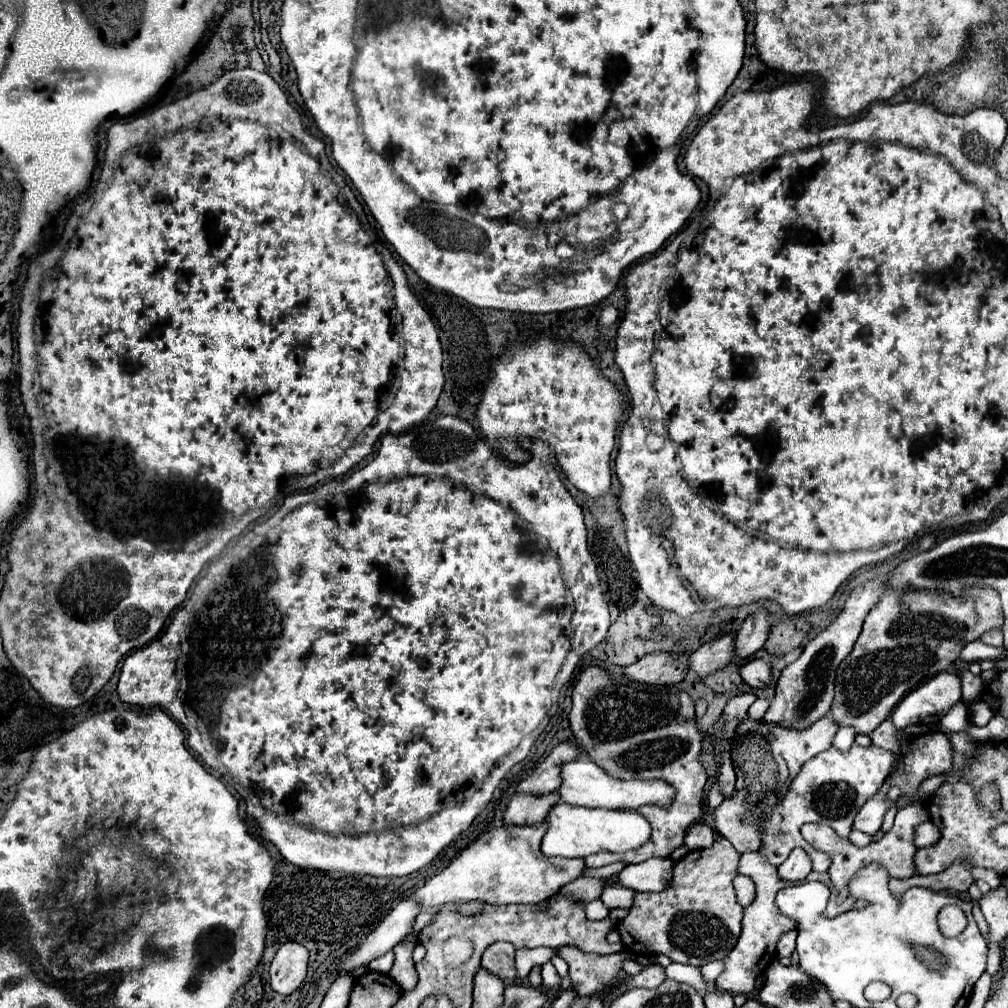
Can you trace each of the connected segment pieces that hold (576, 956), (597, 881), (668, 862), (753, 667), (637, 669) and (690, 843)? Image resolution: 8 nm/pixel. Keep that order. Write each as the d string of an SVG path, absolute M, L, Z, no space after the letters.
M564 946L558 952L570 966L570 978L582 998L592 998L616 982L624 960L636 960L636 954L622 950L618 954L598 956L582 952L574 946Z
M580 876L578 880L574 880L574 884L564 886L560 892L566 896L572 896L574 900L584 900L590 902L594 898L600 898L604 890L604 880L602 878L594 878L594 876Z
M650 858L640 864L628 864L618 874L618 880L636 892L660 892L672 882L672 868L672 858Z
M756 658L756 660L748 660L748 664L742 664L740 674L748 686L764 690L764 688L768 688L768 684L772 680L772 666L764 658L760 658L760 660Z
M648 654L638 662L634 662L632 666L624 668L622 674L640 684L668 688L684 680L684 664L678 662L676 656Z
M705 822L691 826L684 838L684 843L689 847L690 851L709 848L714 841L714 833Z

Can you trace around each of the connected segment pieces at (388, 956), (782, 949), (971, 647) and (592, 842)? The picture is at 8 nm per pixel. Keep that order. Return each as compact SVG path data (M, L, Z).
M390 950L390 952L386 952L384 956L374 958L368 966L370 966L370 970L376 970L376 972L382 972L382 974L388 974L390 968L392 968L392 964L394 964L394 952Z
M790 930L790 932L786 932L786 934L780 938L780 942L778 942L778 956L780 956L780 958L790 956L790 954L794 952L796 936L798 936L798 932L796 932L796 930Z
M974 640L968 646L964 646L964 650L960 654L960 660L964 660L964 662L980 662L984 658L998 660L998 658L1002 658L1004 655L1005 650L1002 650L1002 648L994 648L994 646L988 646L988 644L980 642L980 640Z
M558 804L548 814L548 832L542 838L542 852L546 856L586 858L598 852L628 852L648 842L652 828L640 812L632 810L598 810L572 804Z

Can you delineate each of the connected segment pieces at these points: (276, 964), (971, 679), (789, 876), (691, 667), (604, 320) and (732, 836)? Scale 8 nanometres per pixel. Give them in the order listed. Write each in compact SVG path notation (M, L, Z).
M286 942L270 964L270 984L278 994L292 994L306 978L308 950L302 944Z
M966 670L961 678L962 700L964 703L973 703L982 690L982 678L974 676L970 670Z
M794 848L790 852L790 856L786 858L786 862L782 866L778 866L780 878L788 880L788 882L804 880L810 874L810 870L812 870L812 860L802 848Z
M722 636L708 644L702 644L688 658L688 674L692 680L702 680L724 668L728 660L732 660L732 636Z
M606 306L604 310L602 310L602 316L600 316L600 326L612 326L616 320L618 320L618 308L616 306Z
M830 716L820 718L804 732L794 728L784 728L778 724L752 722L744 718L740 728L736 730L736 740L732 746L732 760L736 768L736 790L714 810L716 830L720 832L720 836L724 836L740 854L750 850L760 850L762 848L760 820L764 812L774 808L778 800L782 800L792 780L810 758L832 746L836 730L838 728L836 724L832 724Z

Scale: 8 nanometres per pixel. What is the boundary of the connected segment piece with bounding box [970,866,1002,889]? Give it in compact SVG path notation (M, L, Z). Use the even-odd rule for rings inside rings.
M971 866L970 870L975 881L983 880L990 885L991 889L1001 885L1002 877L992 869Z

